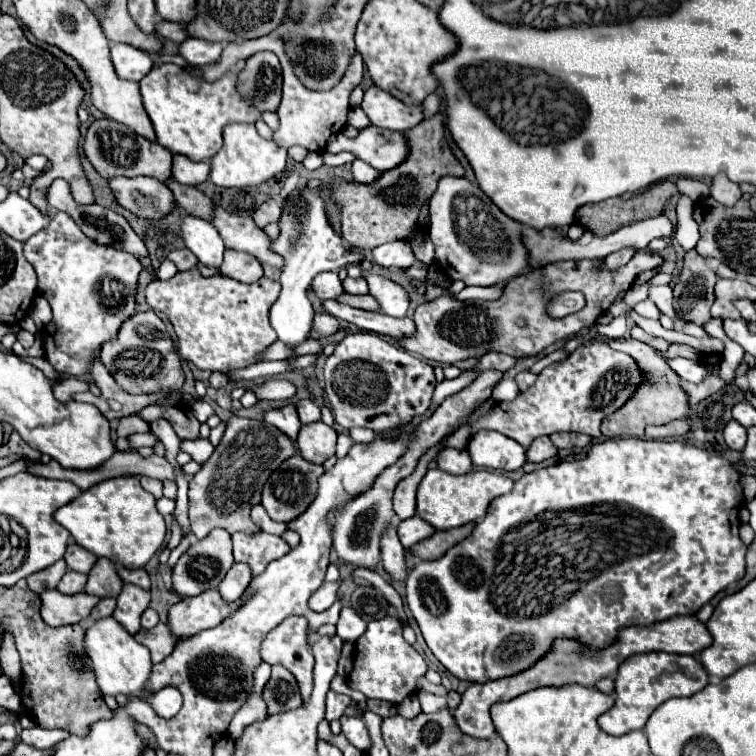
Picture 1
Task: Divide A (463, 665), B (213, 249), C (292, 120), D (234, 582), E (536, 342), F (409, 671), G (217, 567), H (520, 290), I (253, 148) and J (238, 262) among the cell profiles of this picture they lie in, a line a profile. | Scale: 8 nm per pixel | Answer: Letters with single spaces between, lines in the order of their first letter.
A
B
C
D
E H
F
G
I
J

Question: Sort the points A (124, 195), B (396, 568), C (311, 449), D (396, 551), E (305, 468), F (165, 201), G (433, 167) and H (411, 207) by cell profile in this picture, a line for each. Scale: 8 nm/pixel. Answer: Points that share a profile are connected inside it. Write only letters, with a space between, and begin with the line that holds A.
A F
B D
C
E
G H

